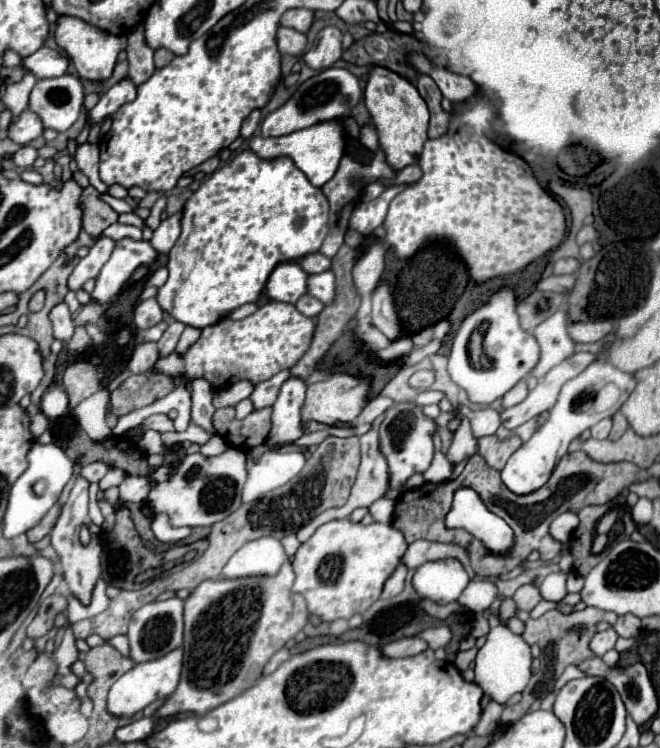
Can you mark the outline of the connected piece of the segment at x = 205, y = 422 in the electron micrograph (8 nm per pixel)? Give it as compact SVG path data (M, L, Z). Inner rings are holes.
M204 379L192 381L192 421L204 431L210 431L210 435L216 435L212 425L212 415L216 411L212 405L212 397L214 389L208 381Z

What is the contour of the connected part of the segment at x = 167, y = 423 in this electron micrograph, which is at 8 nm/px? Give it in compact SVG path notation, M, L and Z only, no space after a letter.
M152 415L142 423L142 427L166 433L166 431L174 431L174 421L168 415Z

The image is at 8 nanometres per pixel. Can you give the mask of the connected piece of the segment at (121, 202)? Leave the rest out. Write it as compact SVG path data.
M100 195L100 199L102 201L106 201L112 209L118 209L118 213L128 213L128 211L132 211L132 207L130 207L130 203L126 201L126 199L116 199L116 197L112 197L112 195Z

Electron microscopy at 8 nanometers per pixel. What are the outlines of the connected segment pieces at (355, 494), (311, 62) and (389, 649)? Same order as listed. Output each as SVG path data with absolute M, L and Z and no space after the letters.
M380 415L380 417L372 423L372 427L370 427L368 433L360 435L362 463L360 463L360 471L358 471L356 483L354 483L354 487L352 487L350 499L346 501L346 505L328 509L328 511L324 511L324 513L320 513L318 517L314 517L306 527L300 527L298 533L296 533L296 537L298 537L300 543L306 543L306 539L310 539L310 535L312 535L322 523L328 523L328 521L334 521L334 519L346 519L356 507L370 507L376 499L380 499L380 497L386 493L386 489L388 489L388 471L386 471L386 469L388 469L388 467L386 467L386 459L380 455L380 449L378 449L378 427L380 427L380 423L382 423L382 417L384 417L384 415Z
M324 27L318 43L304 53L304 61L312 69L328 69L342 57L342 33L338 27Z
M406 637L406 639L398 639L394 643L384 645L380 651L390 657L390 659L398 659L398 657L412 657L422 653L424 649L428 649L428 643L420 637Z

